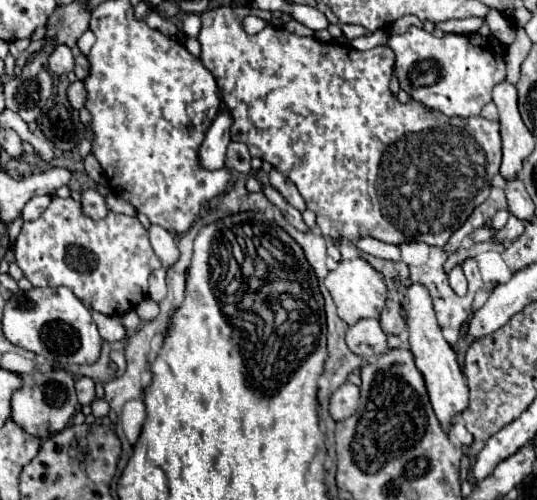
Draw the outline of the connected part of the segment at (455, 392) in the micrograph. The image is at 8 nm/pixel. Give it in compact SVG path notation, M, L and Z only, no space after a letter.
M395 283L395 289L405 297L407 305L403 309L405 321L409 325L409 343L411 343L411 351L415 355L415 365L417 369L423 373L425 383L427 383L427 391L429 391L429 399L433 405L433 411L441 423L441 427L445 431L451 429L453 419L465 411L465 407L469 405L469 389L467 389L467 379L461 371L461 365L457 363L457 355L451 349L451 345L445 341L445 337L441 335L441 327L435 319L435 311L433 311L433 303L431 297L427 293L427 289L419 283L411 285L411 287L403 287L399 283Z

